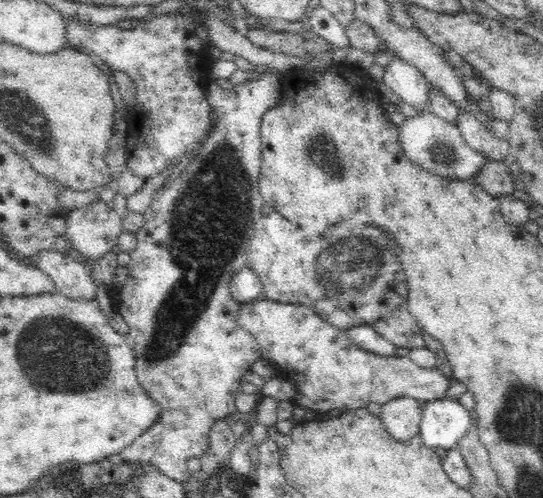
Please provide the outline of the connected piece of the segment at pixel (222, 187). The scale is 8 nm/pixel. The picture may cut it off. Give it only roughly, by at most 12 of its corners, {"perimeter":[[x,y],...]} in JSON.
{"perimeter":[[282,77],[208,83],[214,128],[143,213],[123,284],[163,416],[119,455],[188,481],[261,359],[232,277]]}

